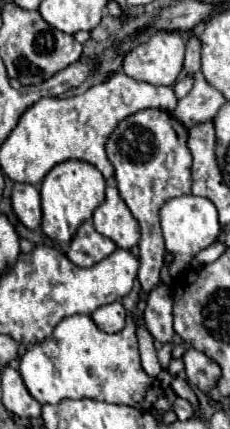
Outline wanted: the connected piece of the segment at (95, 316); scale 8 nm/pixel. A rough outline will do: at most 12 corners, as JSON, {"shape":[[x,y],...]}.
{"shape":[[112,302],[92,312],[102,332],[120,332],[126,310]]}

